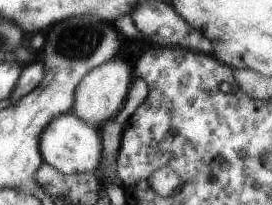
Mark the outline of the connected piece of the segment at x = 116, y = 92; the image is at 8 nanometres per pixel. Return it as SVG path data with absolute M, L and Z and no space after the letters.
M118 56L102 63L95 70L88 71L88 74L84 75L83 82L79 84L79 88L75 92L75 103L72 105L71 112L93 128L98 127L102 121L113 120L116 113L120 111L122 103L127 100L126 93L131 87L130 81L132 81L130 63L122 61Z

